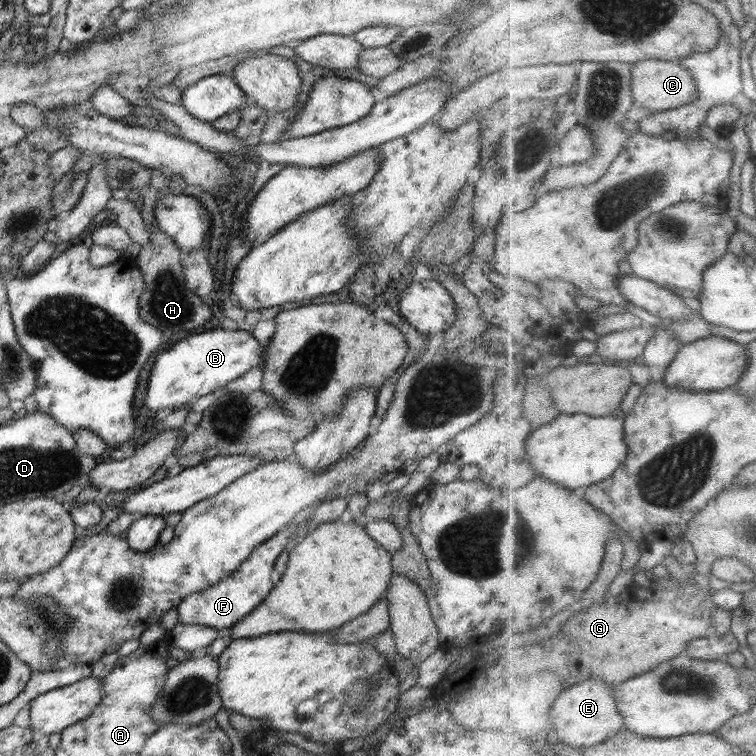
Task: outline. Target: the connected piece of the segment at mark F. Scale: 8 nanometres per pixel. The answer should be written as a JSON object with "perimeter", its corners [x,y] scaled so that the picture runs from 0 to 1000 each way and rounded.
{"perimeter":[[[446,657],[429,663],[417,672],[406,675],[396,689],[385,693],[381,701],[368,704],[365,708],[341,722],[331,737],[307,759],[296,763],[288,772],[278,775],[262,784],[254,784],[243,790],[235,802],[237,819],[241,825],[257,825],[283,831],[291,837],[298,837],[310,829],[325,813],[331,812],[362,778],[364,770],[358,765],[365,741],[370,733],[384,729],[386,717],[392,712],[399,712],[397,706],[407,704],[410,698],[427,692],[448,689],[459,673],[459,659]]]}

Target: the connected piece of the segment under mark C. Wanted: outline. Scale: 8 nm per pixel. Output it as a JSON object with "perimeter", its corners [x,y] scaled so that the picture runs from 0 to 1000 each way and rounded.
{"perimeter":[[[860,78],[839,83],[839,132],[864,149],[899,143],[926,130],[926,119],[919,99],[902,82]]]}

